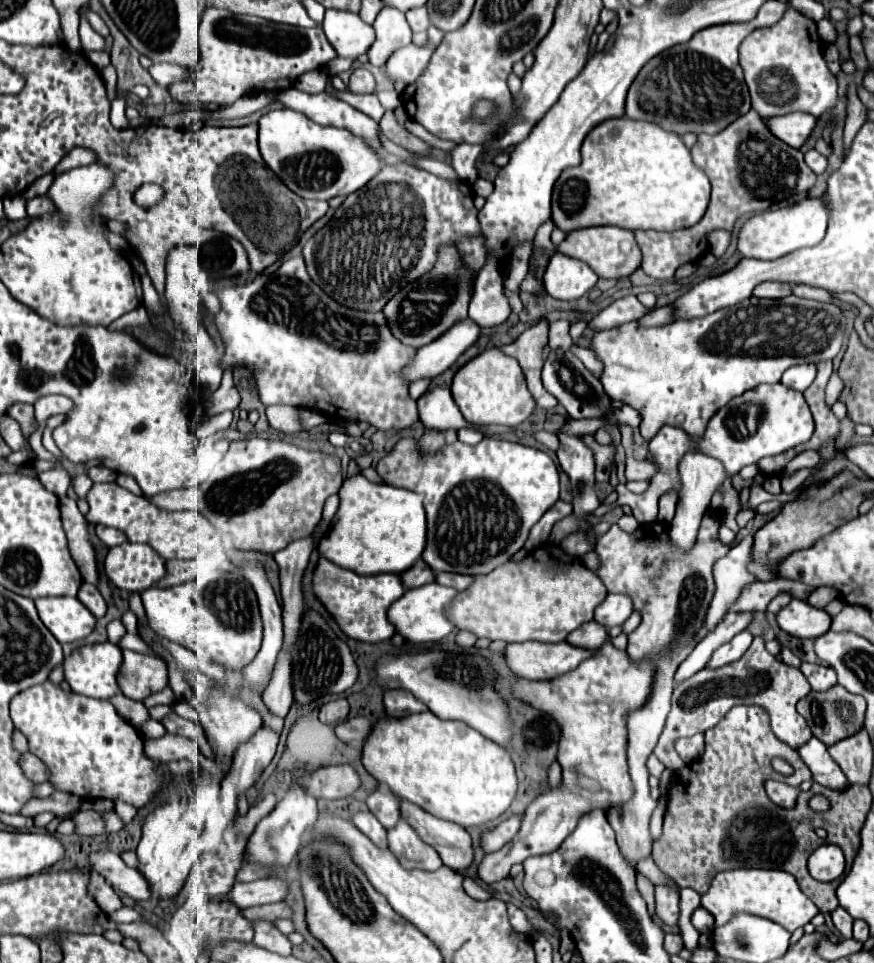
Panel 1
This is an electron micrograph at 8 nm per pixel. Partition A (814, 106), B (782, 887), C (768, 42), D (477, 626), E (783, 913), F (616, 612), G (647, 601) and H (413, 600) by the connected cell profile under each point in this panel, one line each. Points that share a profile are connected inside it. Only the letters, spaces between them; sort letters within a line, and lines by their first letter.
A C
B E
D
F
G
H

